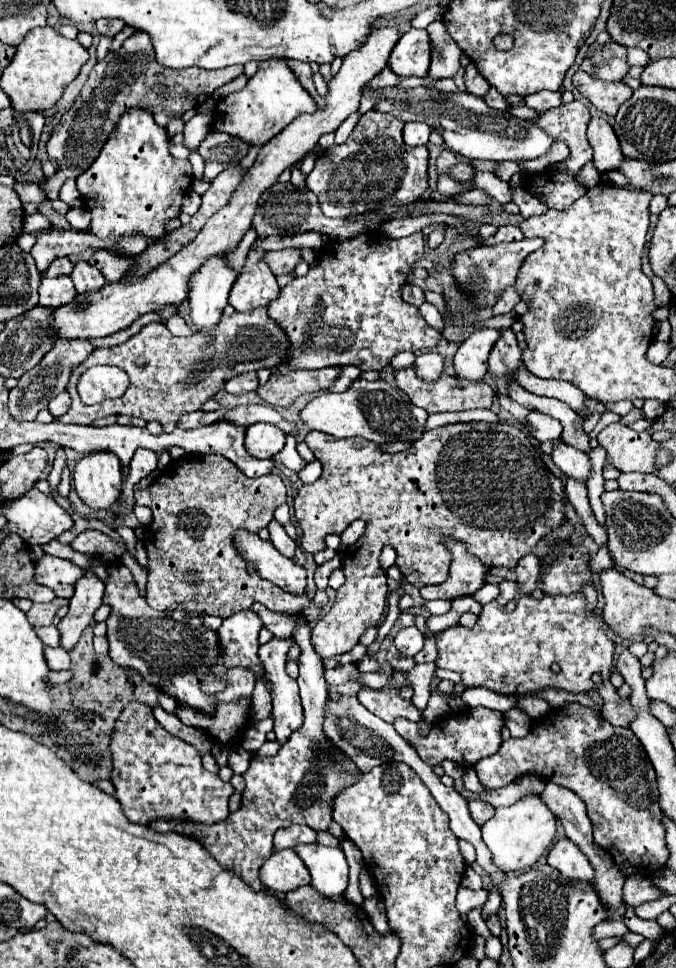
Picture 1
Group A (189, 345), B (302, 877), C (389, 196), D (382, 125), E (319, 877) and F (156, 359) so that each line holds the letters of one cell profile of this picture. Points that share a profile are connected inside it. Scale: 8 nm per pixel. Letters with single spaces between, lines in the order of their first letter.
A F
B
C D
E

